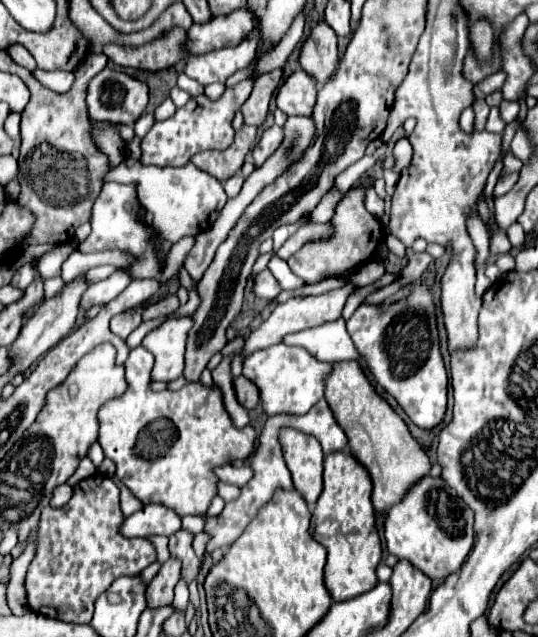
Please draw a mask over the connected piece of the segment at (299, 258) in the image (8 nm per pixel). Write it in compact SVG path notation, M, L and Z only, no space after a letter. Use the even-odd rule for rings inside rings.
M364 187L352 189L336 207L336 213L332 217L332 225L336 227L336 235L330 241L324 243L312 243L304 245L294 257L288 259L288 265L294 275L304 279L308 285L316 285L330 273L342 273L348 269L354 269L378 255L378 249L386 237L384 225L378 217L370 215L364 209Z

